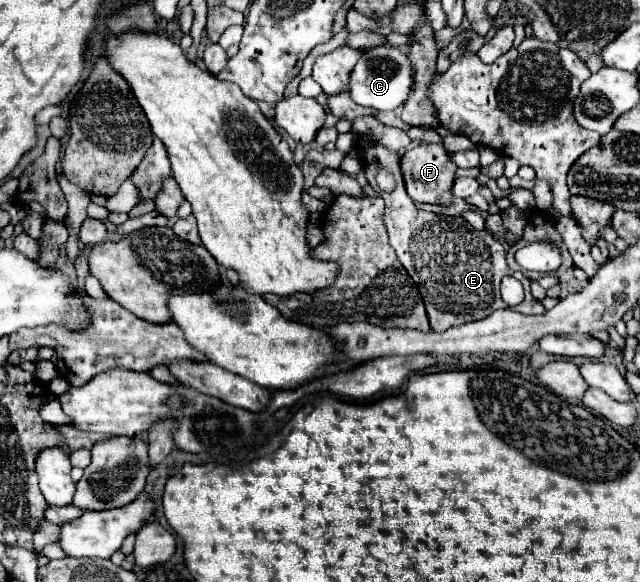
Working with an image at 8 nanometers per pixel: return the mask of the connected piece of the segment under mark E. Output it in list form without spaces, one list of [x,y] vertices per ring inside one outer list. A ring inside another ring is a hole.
[[[358,137],[356,143],[360,149],[364,149],[362,161],[364,161],[368,183],[386,201],[384,223],[388,229],[390,245],[394,247],[402,267],[418,285],[434,331],[442,333],[460,323],[482,319],[484,315],[490,315],[496,309],[506,309],[506,303],[500,297],[500,279],[504,275],[512,275],[520,279],[524,285],[526,297],[522,305],[514,307],[516,311],[528,313],[528,315],[540,315],[546,311],[542,303],[532,297],[530,281],[522,273],[510,271],[510,267],[506,267],[506,247],[500,239],[496,239],[490,231],[472,229],[470,223],[462,217],[456,219],[456,217],[446,217],[446,215],[436,215],[436,213],[416,209],[414,201],[406,195],[402,173],[398,169],[400,155],[388,151],[386,147],[376,143],[372,137]],[[378,171],[386,171],[394,175],[396,179],[394,191],[382,191],[376,185]]]

